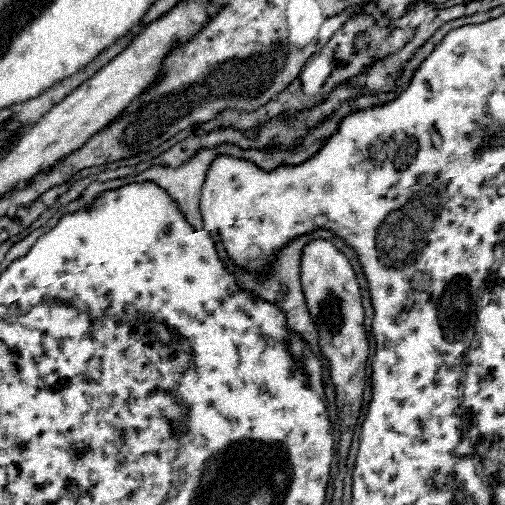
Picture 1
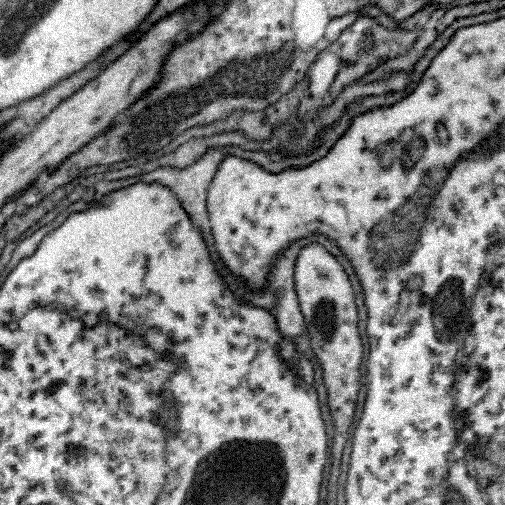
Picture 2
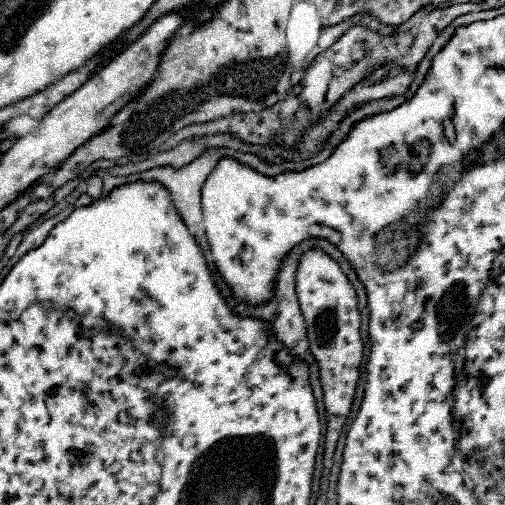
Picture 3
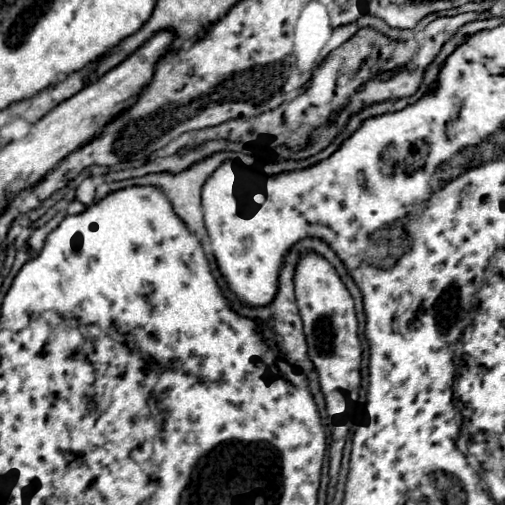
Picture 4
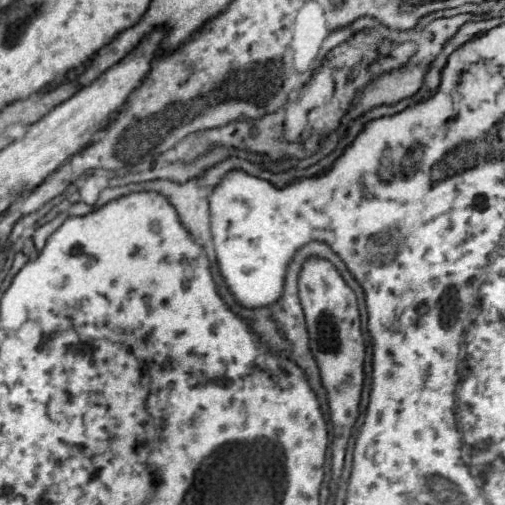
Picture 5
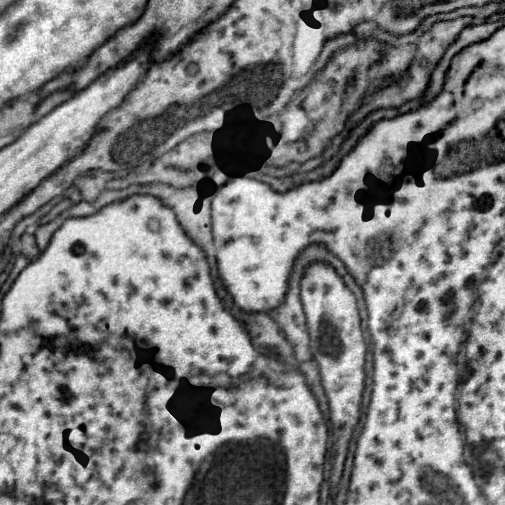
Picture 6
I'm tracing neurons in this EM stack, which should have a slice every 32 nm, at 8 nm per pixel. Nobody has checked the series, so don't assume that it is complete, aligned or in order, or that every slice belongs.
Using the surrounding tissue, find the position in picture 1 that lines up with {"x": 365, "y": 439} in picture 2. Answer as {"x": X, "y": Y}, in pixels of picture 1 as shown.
{"x": 372, "y": 437}

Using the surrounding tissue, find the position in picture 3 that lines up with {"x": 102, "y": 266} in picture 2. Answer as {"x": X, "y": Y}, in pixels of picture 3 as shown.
{"x": 103, "y": 263}

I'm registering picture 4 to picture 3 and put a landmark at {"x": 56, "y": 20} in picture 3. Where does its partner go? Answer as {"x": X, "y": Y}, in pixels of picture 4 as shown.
{"x": 63, "y": 21}

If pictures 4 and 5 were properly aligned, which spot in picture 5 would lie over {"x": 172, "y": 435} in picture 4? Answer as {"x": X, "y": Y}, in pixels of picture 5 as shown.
{"x": 174, "y": 436}

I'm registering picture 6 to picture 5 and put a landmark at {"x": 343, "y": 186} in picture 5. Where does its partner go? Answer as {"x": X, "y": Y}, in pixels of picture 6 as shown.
{"x": 343, "y": 186}

